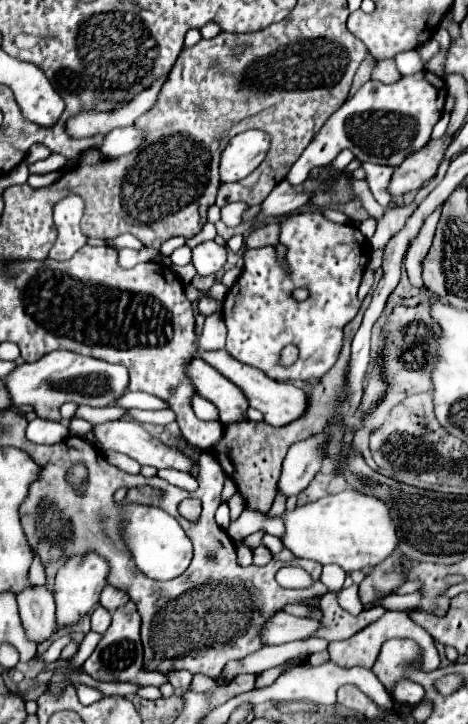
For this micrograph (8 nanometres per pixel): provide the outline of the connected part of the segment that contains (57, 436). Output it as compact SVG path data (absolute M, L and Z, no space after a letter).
M34 418L32 422L28 422L26 438L34 444L56 444L68 438L68 428L62 424L54 424L52 420Z

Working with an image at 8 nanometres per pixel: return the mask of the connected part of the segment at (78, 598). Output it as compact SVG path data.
M98 554L74 556L58 570L54 600L56 600L56 608L58 608L56 616L58 616L60 630L70 628L76 620L86 616L88 612L92 612L94 604L98 604L98 600L100 600L102 588L106 586L106 572L108 572L108 564Z

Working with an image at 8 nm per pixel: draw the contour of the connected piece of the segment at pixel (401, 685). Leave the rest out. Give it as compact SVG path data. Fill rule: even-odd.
M404 680L404 682L398 682L396 688L394 688L394 698L402 704L418 704L424 696L424 692L414 692L412 688L418 688L422 690L422 686L410 682L410 680Z

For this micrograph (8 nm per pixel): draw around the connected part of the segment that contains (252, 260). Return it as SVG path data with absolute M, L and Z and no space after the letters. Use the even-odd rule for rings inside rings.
M294 212L280 220L280 244L288 248L286 260L290 262L290 274L282 270L276 260L276 248L264 246L244 252L244 272L228 290L224 300L224 322L228 326L226 350L242 364L260 368L272 380L318 380L328 372L338 360L342 348L342 330L358 314L360 302L356 298L362 274L368 266L372 252L370 242L352 224L336 224L328 220L322 212ZM294 288L306 288L310 296L304 302L292 298ZM288 344L298 346L300 358L294 366L280 366L280 350Z

